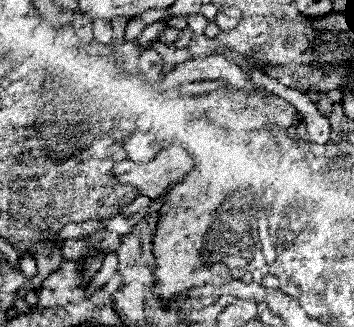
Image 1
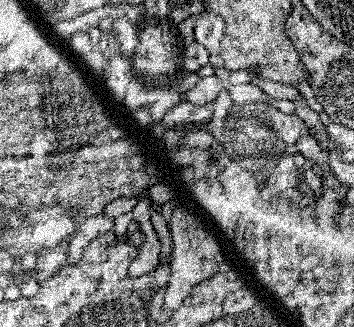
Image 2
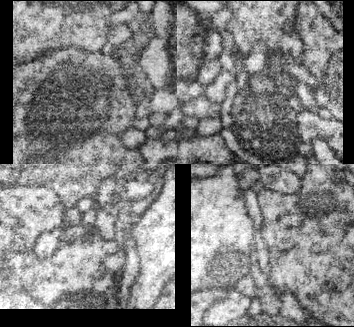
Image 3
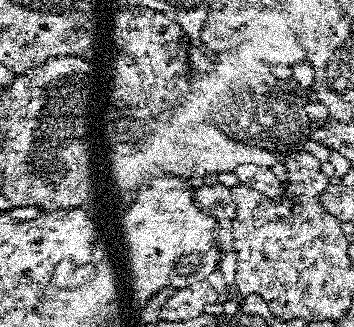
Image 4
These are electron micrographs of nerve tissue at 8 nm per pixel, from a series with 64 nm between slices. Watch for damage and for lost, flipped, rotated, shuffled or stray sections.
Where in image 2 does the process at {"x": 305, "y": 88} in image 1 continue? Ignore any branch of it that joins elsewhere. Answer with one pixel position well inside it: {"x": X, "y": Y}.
{"x": 254, "y": 40}

